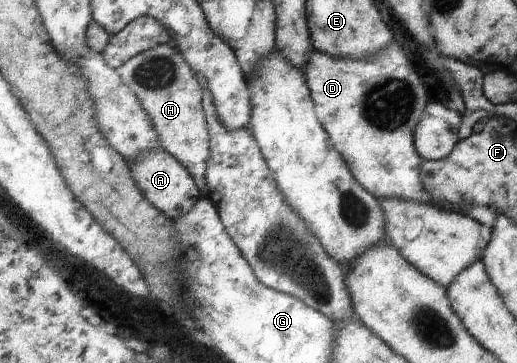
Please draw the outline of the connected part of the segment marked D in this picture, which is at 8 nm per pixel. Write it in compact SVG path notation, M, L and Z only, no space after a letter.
M392 41L388 49L363 58L332 57L316 49L310 50L302 71L314 102L316 117L329 135L334 149L346 161L354 179L376 199L398 198L436 205L419 178L422 158L417 154L413 135L429 99L426 86L413 64L398 42Z

